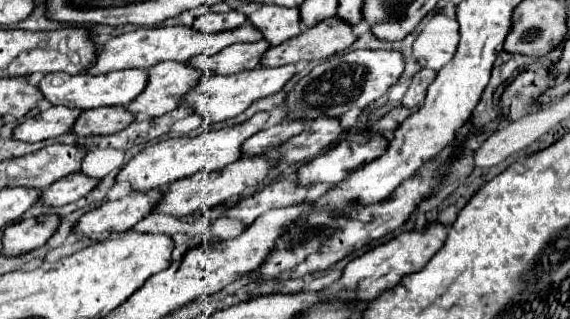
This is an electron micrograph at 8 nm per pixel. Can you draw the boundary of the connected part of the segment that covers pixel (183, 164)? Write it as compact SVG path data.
M259 111L251 119L247 119L245 123L235 125L235 127L223 127L217 131L207 131L207 133L197 135L197 137L173 137L173 139L165 139L165 141L159 141L155 145L149 145L141 153L137 153L127 163L127 167L121 169L121 173L117 175L117 181L131 181L133 189L151 191L155 187L175 183L183 177L191 177L197 171L217 171L217 169L221 169L229 163L235 163L237 159L243 157L241 155L243 143L251 135L261 131L267 119L269 119L269 113Z

